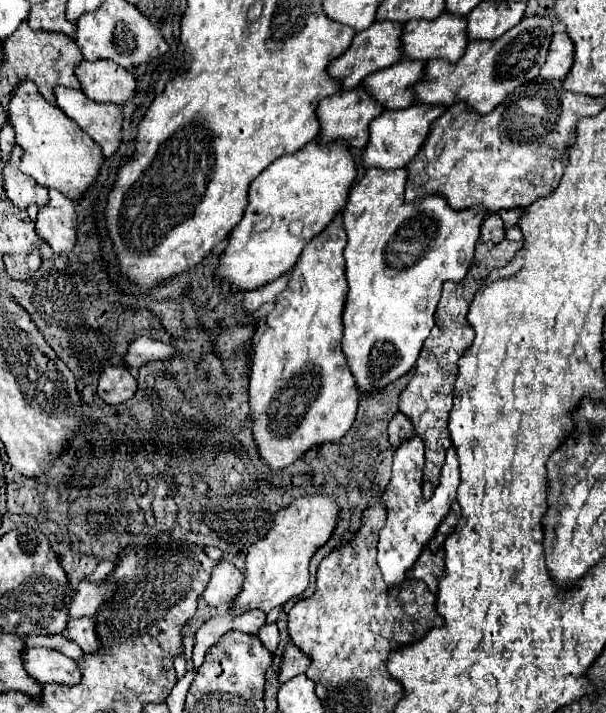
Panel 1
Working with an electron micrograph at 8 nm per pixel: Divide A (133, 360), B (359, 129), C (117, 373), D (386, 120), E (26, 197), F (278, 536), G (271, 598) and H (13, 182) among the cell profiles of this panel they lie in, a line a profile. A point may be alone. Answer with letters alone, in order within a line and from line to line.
A
B
C
D
E H
F G

